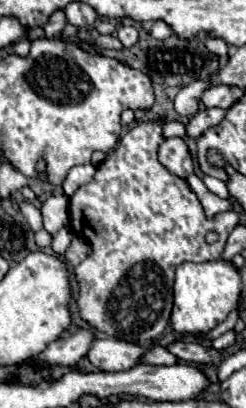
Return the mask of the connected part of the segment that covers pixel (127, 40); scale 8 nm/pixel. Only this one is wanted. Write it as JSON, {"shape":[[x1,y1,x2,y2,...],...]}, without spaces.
{"shape":[[123,24,119,30,117,30,117,38,123,42,125,48,133,46,137,42,137,30,131,26,131,24]]}

